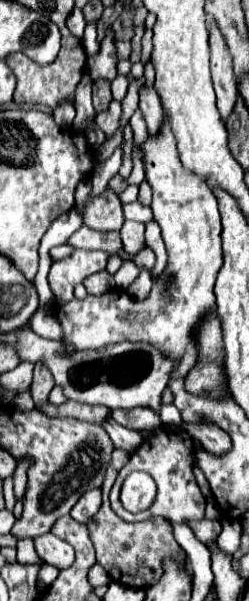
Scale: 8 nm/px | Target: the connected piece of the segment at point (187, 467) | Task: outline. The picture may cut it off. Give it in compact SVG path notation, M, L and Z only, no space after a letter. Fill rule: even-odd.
M161 426L161 428L157 428L153 432L153 436L143 440L143 444L131 454L131 460L119 472L119 476L117 476L115 484L113 484L113 490L111 490L111 508L125 522L139 522L139 520L147 520L151 516L163 516L169 522L203 520L205 518L205 498L203 498L203 494L201 494L201 490L199 490L197 482L195 482L193 464L195 462L193 462L193 440L191 440L191 436L183 428L175 428L175 426ZM171 432L175 432L183 440L183 444L189 448L189 454L185 454L185 452L179 454L179 438L171 438ZM133 470L141 470L141 472L151 474L155 484L157 484L157 498L155 498L153 506L149 506L143 512L137 512L137 514L131 514L129 510L125 510L121 500L119 500L121 484L125 480L125 476L131 474Z

